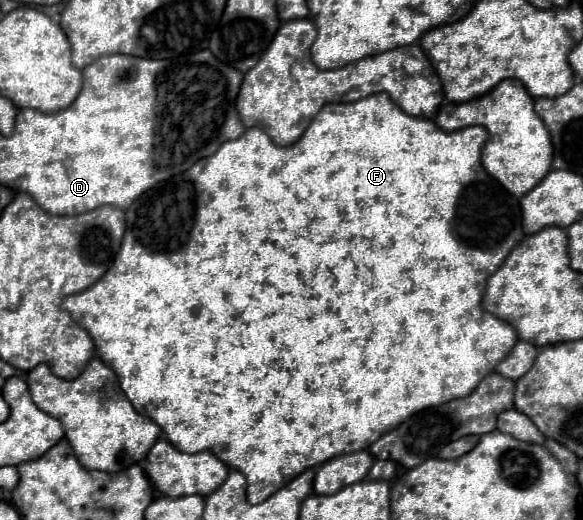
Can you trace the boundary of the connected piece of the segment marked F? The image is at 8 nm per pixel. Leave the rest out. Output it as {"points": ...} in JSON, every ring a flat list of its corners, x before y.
{"points":[[380,92,380,94,372,94,368,98,356,100,352,104,326,104,322,108,322,112,310,122,310,126,306,128,304,136,292,144,292,146,276,146,264,130,260,128,248,128,238,140,230,140,224,142,218,152,208,158,208,160,198,160,188,172,184,172,184,178,178,184,170,184,168,188,172,192,172,196,168,198,168,214,162,212,154,212,152,214,152,222,160,228,160,236,156,236,156,252,148,252,148,248,144,248,144,244,136,244,136,236,132,236,132,228,126,230,124,240,122,240,122,248,116,254,110,270,90,288,86,288,84,292,72,294,68,296,62,306,70,312,72,320,78,322,82,328,88,330,88,334,94,340,96,352,98,356,116,372,120,386,124,390,124,394,128,396,128,400,132,402,132,406,136,408,136,412,150,416,168,436,168,440,180,448,182,452,202,452,202,450,210,450,214,456,218,456,220,460,224,460,232,470,240,470,246,480,248,480,248,502,250,504,260,504,264,502,268,496,272,496,276,490,280,490,282,486,286,486,292,478,296,478,300,472,304,472,306,468,324,464,326,460,340,456,344,452,356,452,356,450,364,450,370,448,370,444,374,440,378,440,384,432,388,432,390,428,398,426,402,420,406,420,408,416,412,416,414,412,420,412,424,408,430,406,438,406,444,404,448,400,454,398,462,398,468,396,484,376,488,376,494,366,504,360,510,350,514,348,518,336,516,332,502,320,498,320,492,314,486,314,482,310,482,296,484,296,484,288,486,288,486,278,496,272,496,268,502,264,502,260,506,260,508,252,516,246,518,238,516,232,522,230,520,228,520,202,516,196,506,196,508,192,482,168,480,162,480,154,482,154,482,146,488,140,488,132,484,126,468,126,456,132,442,132,438,130,438,126,432,120,424,120,424,118,414,118,408,116,406,112,402,112,388,94]]}

